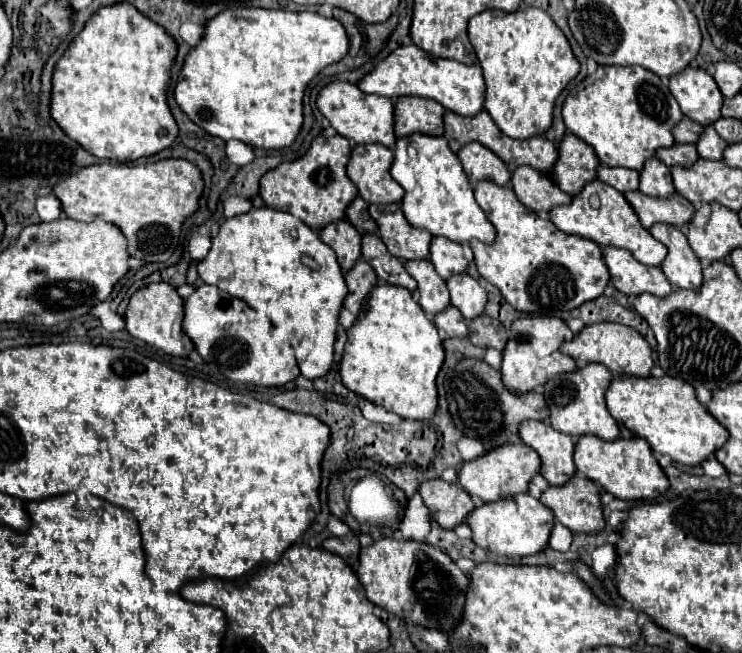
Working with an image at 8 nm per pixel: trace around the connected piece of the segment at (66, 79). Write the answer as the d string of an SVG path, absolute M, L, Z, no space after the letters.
M116 3L116 5L110 5L110 7L104 7L100 9L96 15L92 15L88 21L86 21L86 27L84 31L70 43L70 47L64 51L64 55L60 57L60 61L56 63L56 69L54 69L54 77L52 77L52 105L50 105L50 113L52 117L56 119L56 123L64 129L64 133L74 139L76 143L80 143L88 153L100 157L100 159L110 159L110 161L136 161L140 157L150 157L150 155L156 155L158 151L162 149L168 149L176 137L178 137L178 125L174 121L174 117L170 115L170 107L168 107L168 99L166 99L166 93L168 93L168 85L170 85L170 71L174 67L174 61L176 61L176 55L178 55L178 45L174 41L174 37L164 29L160 27L158 23L154 23L152 19L148 19L144 13L140 13L134 5L130 3Z

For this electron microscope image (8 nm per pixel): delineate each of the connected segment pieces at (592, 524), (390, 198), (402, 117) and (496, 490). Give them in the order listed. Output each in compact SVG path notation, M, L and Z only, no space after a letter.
M574 475L564 487L548 487L540 501L550 507L556 521L572 533L596 535L606 527L600 489L584 475Z
M356 145L348 163L348 177L368 205L390 205L402 201L402 187L390 175L392 151L384 145Z
M400 97L394 105L396 137L412 133L440 137L444 135L444 113L446 109L438 101L424 97Z
M508 443L498 447L496 451L490 451L482 457L478 457L472 463L464 463L458 469L458 477L460 477L460 485L472 495L472 497L480 497L482 501L498 501L498 499L510 499L514 495L520 493L528 493L530 481L540 475L542 469L542 461L538 459L538 453L524 445L524 443Z

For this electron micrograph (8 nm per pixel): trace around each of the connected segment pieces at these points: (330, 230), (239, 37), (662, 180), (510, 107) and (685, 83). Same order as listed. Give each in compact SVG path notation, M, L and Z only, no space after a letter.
M344 219L338 223L330 223L320 231L320 239L330 245L338 257L342 271L350 271L354 263L362 257L362 235Z
M226 9L206 23L202 41L188 53L174 97L180 109L210 135L224 141L236 139L250 147L290 147L304 123L304 91L326 67L342 61L350 51L350 37L338 19L318 13L292 13L276 9Z
M648 159L640 171L640 193L658 199L668 199L668 195L676 193L670 169L660 159Z
M524 7L516 13L486 9L470 19L468 35L486 79L484 109L494 123L514 139L544 135L552 125L558 95L580 71L566 35L554 27L550 15L534 7Z
M692 67L684 69L670 79L670 91L688 119L700 125L712 125L722 117L720 107L724 99L708 71Z

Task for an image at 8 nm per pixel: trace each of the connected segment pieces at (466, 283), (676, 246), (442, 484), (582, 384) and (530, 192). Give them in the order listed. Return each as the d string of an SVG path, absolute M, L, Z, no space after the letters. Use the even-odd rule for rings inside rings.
M468 273L454 275L446 281L450 291L450 301L454 307L462 311L462 315L470 321L474 315L482 315L488 303L488 291Z
M652 225L650 233L654 239L668 247L668 257L662 263L662 271L672 283L680 289L698 289L702 287L702 265L700 259L690 251L688 239L682 229L672 225Z
M444 479L424 481L418 493L432 511L432 517L444 529L454 529L456 525L466 523L468 515L476 507L472 497L462 487L458 487L458 483L446 483Z
M590 363L586 367L580 367L576 373L564 373L556 375L544 385L544 397L550 401L550 423L560 433L582 437L582 435L596 435L604 441L614 441L620 437L618 423L612 419L606 407L606 391L610 387L612 373L608 367L600 363Z
M518 167L512 173L512 189L518 195L520 203L536 213L548 213L554 207L568 205L572 201L570 195L562 193L562 189L556 187L550 175L542 175L532 167Z

